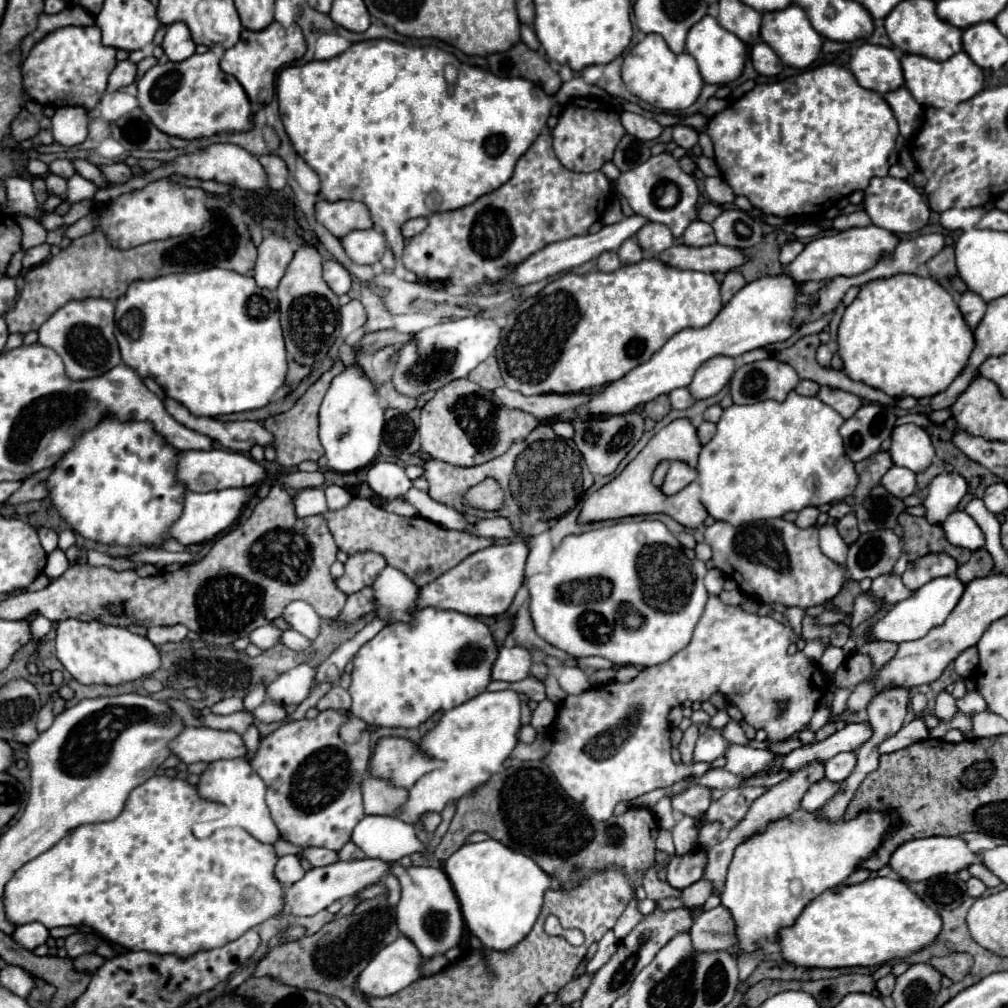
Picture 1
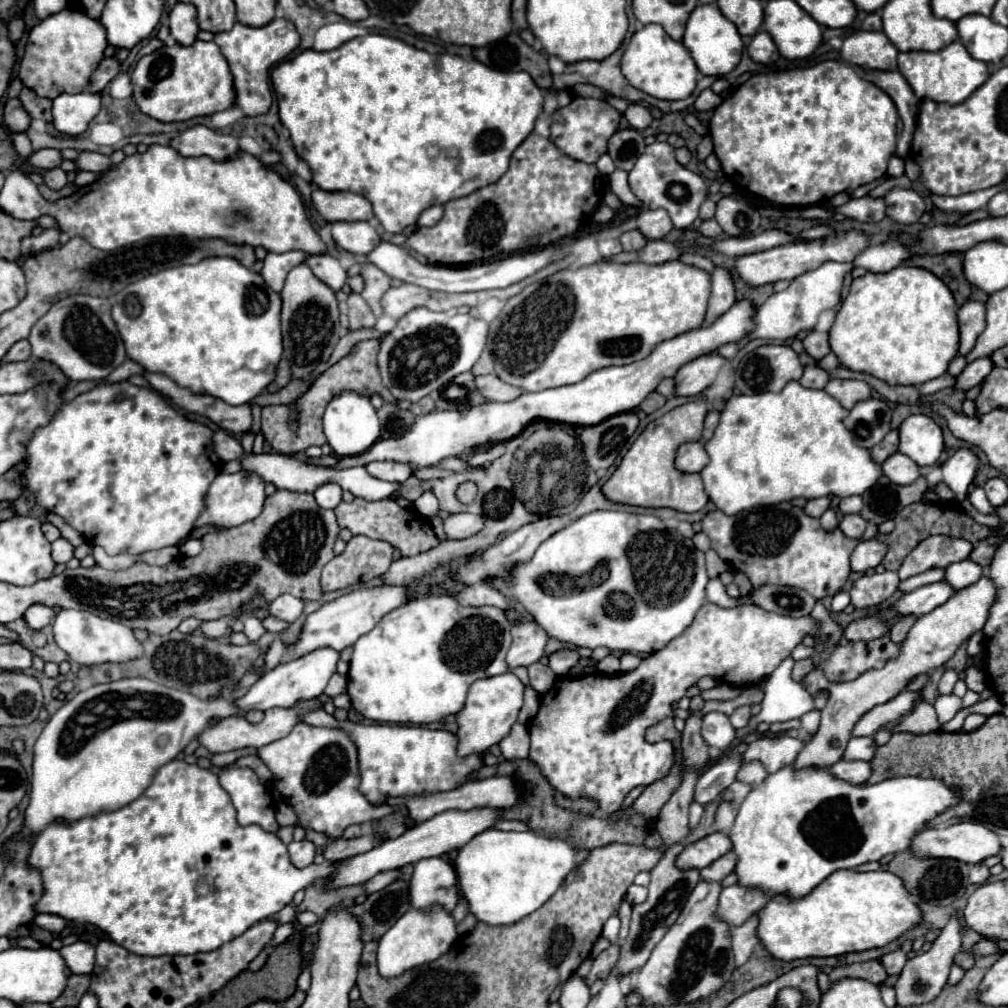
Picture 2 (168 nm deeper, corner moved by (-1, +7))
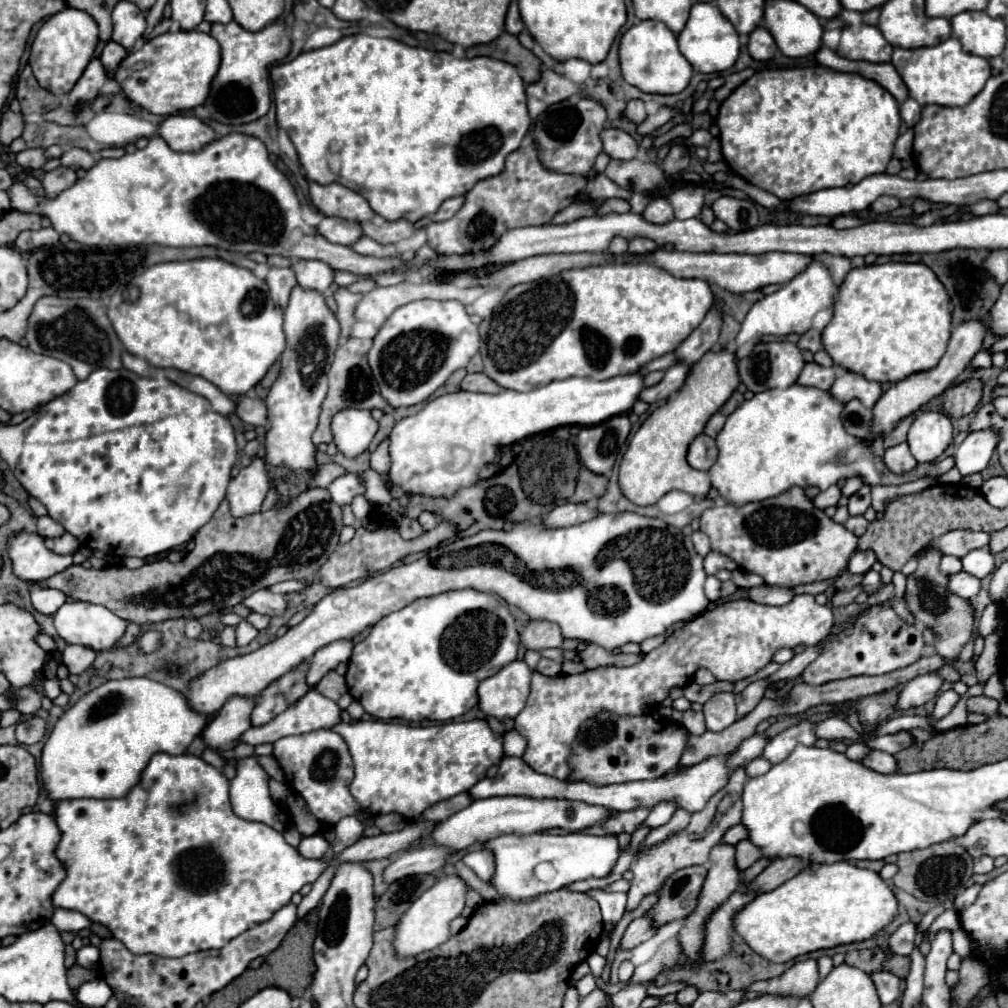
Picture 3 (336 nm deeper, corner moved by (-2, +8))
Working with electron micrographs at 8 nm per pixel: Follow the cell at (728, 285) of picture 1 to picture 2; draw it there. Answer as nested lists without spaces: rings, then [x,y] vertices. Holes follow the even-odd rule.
[[[715,268],[711,274],[711,298],[703,326],[713,324],[713,320],[725,314],[733,304],[735,304],[735,286],[731,272],[725,268]]]

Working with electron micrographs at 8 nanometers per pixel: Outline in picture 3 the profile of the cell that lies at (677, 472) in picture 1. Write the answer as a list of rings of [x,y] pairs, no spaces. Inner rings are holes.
[[[698,435],[690,447],[688,447],[688,465],[700,471],[708,471],[714,465],[714,455],[716,455],[716,447],[714,447],[714,439],[708,435]]]

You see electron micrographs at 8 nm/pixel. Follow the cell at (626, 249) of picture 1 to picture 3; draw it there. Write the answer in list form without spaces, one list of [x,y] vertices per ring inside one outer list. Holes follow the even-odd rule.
[[[644,237],[630,239],[630,247],[628,247],[630,253],[638,253],[638,255],[652,253],[652,251],[656,251],[656,249],[658,249],[658,245],[656,245],[652,239],[644,239]]]

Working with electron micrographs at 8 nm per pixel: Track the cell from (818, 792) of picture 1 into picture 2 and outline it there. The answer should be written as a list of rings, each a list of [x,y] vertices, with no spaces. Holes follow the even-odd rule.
[[[839,760],[831,766],[831,772],[849,784],[863,784],[871,776],[871,764],[863,760]]]

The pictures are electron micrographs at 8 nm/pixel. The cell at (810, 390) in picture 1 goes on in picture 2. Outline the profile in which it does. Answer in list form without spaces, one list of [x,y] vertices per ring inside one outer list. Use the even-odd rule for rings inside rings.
[[[807,366],[799,382],[805,388],[825,388],[825,384],[829,382],[829,374],[819,366]]]

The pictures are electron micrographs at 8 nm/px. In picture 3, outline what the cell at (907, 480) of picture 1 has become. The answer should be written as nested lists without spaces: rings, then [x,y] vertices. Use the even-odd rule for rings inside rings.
[[[900,443],[898,447],[890,447],[886,449],[886,455],[884,455],[884,463],[886,467],[896,473],[896,475],[902,475],[902,473],[908,473],[916,467],[916,459],[912,457],[910,449],[906,443]]]

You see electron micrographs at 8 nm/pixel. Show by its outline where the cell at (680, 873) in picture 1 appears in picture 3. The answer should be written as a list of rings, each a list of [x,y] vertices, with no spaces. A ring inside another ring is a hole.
[[[734,825],[734,827],[730,827],[730,829],[724,833],[724,837],[722,837],[720,843],[736,845],[736,843],[740,843],[740,841],[744,841],[744,839],[746,839],[746,829],[744,829],[742,825]]]

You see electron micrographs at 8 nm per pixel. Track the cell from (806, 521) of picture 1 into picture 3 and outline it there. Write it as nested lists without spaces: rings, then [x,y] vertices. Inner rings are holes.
[[[834,485],[834,487],[828,487],[826,491],[818,493],[812,503],[814,503],[814,507],[818,507],[818,509],[826,509],[826,507],[830,507],[830,505],[836,505],[840,497],[842,497],[842,495],[840,495],[840,487]]]

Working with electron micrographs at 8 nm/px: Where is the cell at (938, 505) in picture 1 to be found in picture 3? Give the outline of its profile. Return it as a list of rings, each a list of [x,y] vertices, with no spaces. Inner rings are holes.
[[[972,431],[954,451],[954,461],[956,469],[960,471],[962,477],[980,473],[986,469],[992,451],[998,443],[996,431]]]

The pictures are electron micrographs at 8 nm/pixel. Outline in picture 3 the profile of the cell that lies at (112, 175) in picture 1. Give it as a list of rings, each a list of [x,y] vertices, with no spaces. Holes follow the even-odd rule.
[[[68,149],[62,157],[60,157],[62,165],[70,167],[70,169],[76,169],[76,167],[82,167],[82,169],[92,169],[96,165],[96,159],[92,157],[92,153],[88,153],[86,149]]]

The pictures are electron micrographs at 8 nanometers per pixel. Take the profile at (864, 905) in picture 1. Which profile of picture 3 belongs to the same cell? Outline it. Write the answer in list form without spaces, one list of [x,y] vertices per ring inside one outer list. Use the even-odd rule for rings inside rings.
[[[832,863],[832,865],[810,865],[804,871],[800,871],[794,879],[788,879],[786,883],[776,887],[774,891],[756,895],[756,899],[734,917],[734,929],[764,959],[772,963],[786,963],[794,957],[818,949],[832,949],[836,945],[866,941],[880,929],[888,927],[896,917],[898,917],[898,899],[892,893],[890,885],[876,871],[860,869],[852,863]]]

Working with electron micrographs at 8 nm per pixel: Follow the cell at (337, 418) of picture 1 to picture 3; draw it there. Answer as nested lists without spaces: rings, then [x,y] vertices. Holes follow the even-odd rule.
[[[342,409],[332,417],[336,447],[346,457],[356,457],[368,449],[378,431],[378,421],[368,409]]]

